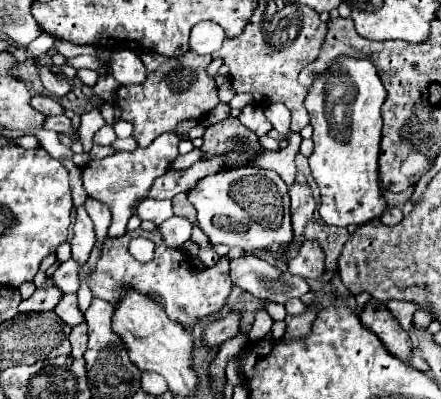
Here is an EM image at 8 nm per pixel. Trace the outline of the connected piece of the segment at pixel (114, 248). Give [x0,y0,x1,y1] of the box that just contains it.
[79,228,231,326]

